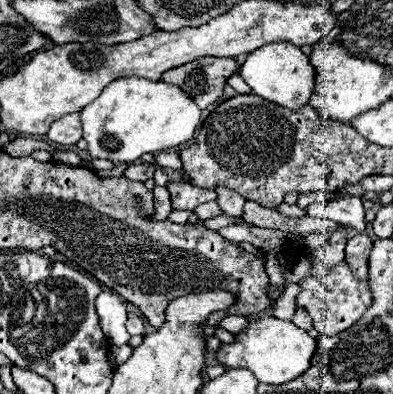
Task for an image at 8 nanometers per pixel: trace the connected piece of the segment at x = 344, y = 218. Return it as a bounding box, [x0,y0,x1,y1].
[307,195,365,231]

